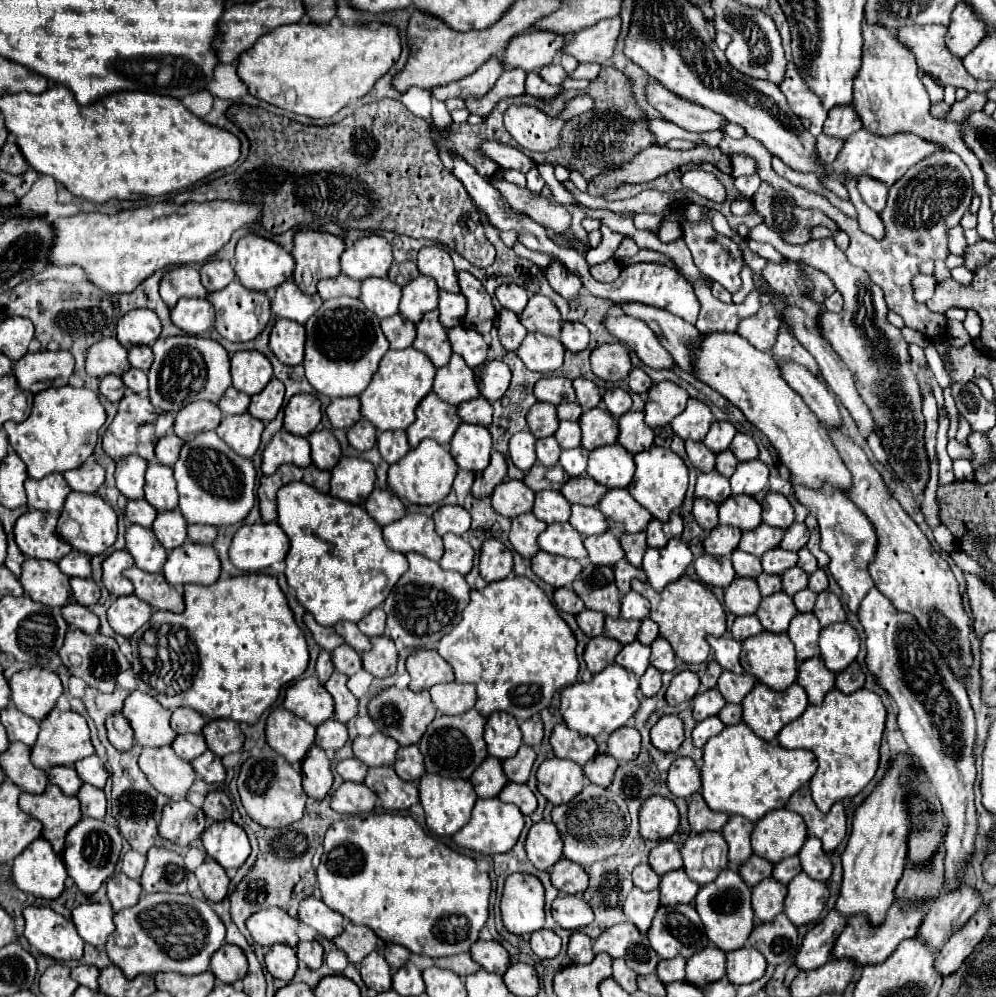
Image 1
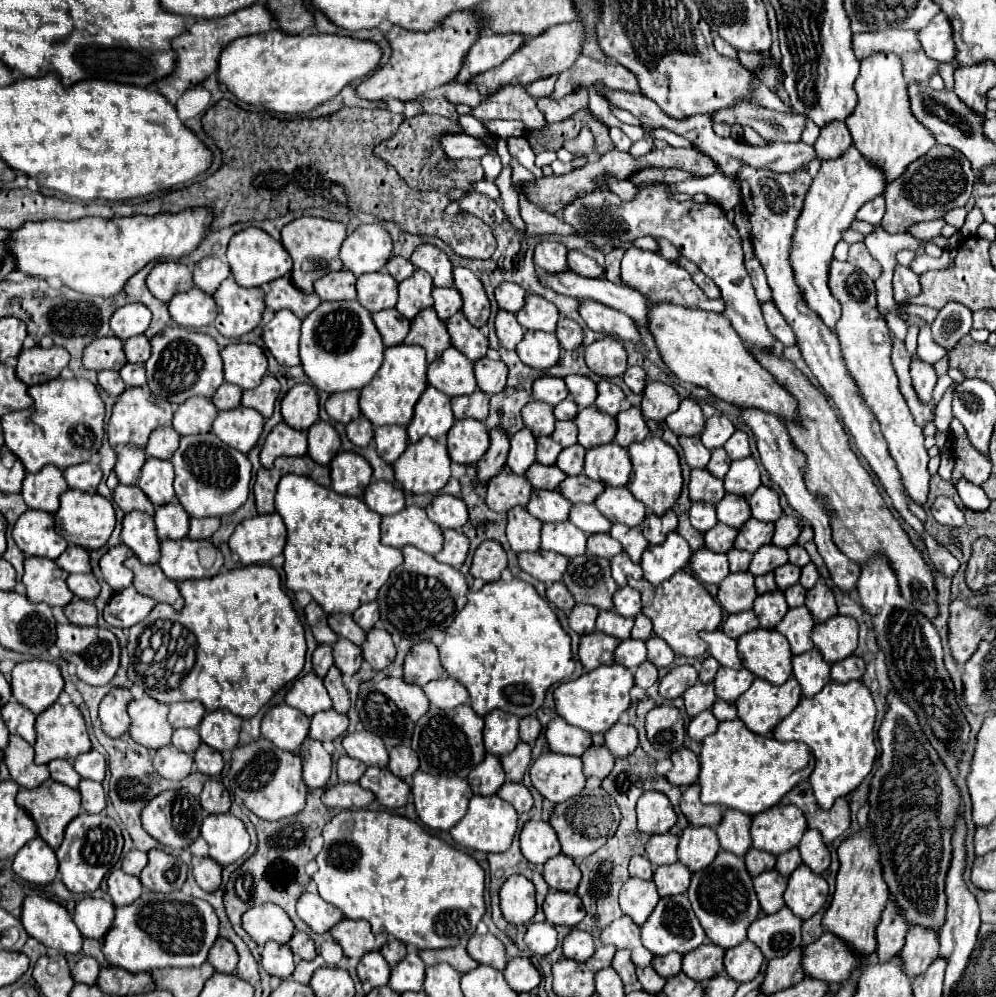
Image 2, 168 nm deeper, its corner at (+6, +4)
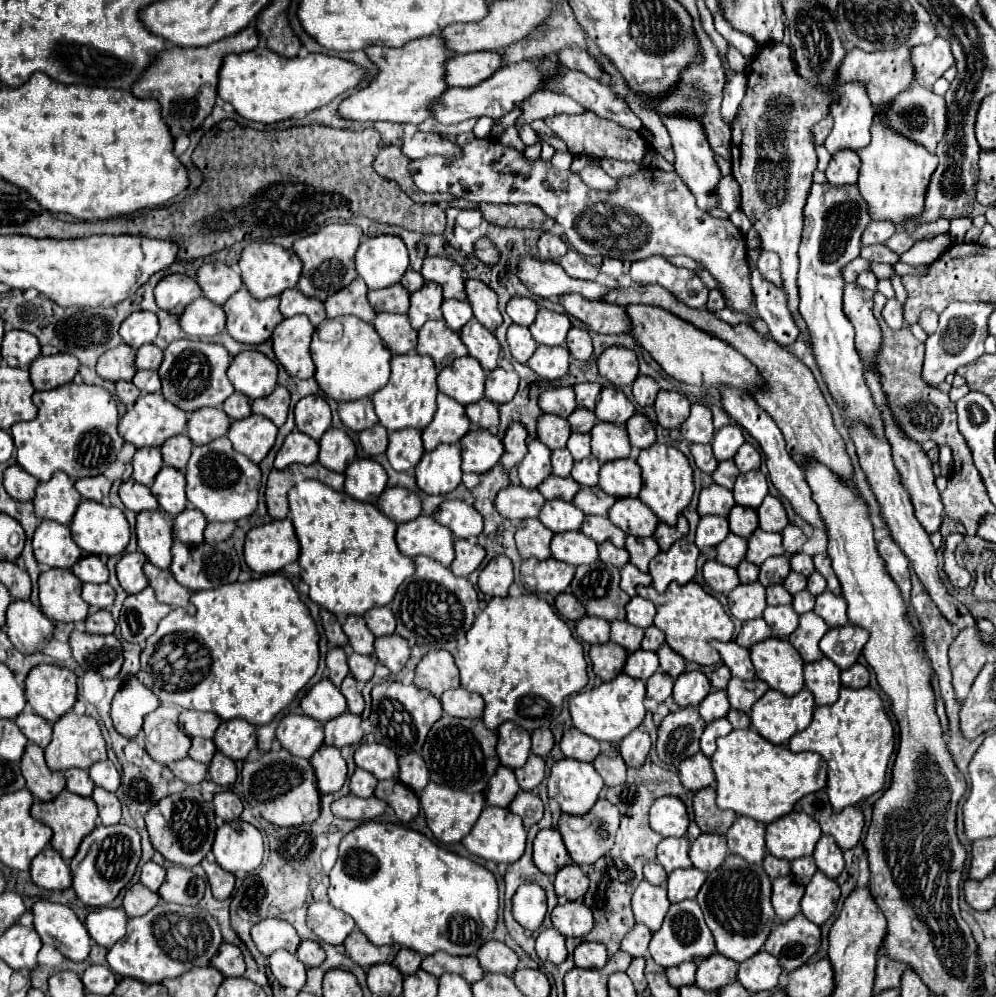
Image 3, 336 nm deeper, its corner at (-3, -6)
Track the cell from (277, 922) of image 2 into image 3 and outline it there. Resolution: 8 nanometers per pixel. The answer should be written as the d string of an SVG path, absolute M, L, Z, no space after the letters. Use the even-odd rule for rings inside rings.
M264 919L258 925L252 927L252 939L262 955L270 955L276 949L286 949L290 953L296 953L300 937L288 921L280 919Z

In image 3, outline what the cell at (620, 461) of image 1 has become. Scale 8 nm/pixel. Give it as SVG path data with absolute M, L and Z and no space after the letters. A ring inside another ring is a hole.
M614 459L602 465L600 469L600 489L608 495L620 499L620 497L638 497L638 491L642 487L640 479L640 467L636 461L628 459Z

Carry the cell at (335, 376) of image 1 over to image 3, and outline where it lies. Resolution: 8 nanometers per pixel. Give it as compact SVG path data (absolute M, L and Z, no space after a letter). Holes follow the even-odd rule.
M352 315L338 317L338 321L342 325L342 333L330 335L332 341L320 339L318 331L314 333L312 339L312 359L316 365L314 379L326 397L336 401L356 401L376 393L388 383L392 353L388 351L384 341L380 341L380 335L376 333L376 329L372 329L370 323L364 323ZM338 397L348 397L348 399L338 399Z

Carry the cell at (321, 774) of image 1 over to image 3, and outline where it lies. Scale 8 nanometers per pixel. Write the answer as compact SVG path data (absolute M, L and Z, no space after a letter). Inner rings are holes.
M322 745L310 759L314 771L316 771L316 781L318 781L318 791L320 793L336 793L346 781L346 761L340 755L340 749Z

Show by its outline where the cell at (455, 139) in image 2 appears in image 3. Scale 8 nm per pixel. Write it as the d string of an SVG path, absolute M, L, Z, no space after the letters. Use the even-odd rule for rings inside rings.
M416 131L414 135L402 135L402 151L410 159L420 159L428 155L456 155L460 153L460 145L438 133Z

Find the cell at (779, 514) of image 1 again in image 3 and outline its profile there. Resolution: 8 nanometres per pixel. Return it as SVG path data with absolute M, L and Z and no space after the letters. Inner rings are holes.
M768 495L758 507L758 517L762 531L782 531L788 525L788 517L782 503L772 495Z

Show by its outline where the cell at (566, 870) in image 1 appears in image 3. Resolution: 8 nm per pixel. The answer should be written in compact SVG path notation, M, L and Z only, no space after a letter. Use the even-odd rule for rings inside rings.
M572 863L556 873L554 887L558 897L566 897L568 901L578 901L588 891L588 877L578 865Z

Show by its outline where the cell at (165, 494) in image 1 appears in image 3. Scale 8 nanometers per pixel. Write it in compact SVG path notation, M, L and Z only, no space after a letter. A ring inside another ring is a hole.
M162 467L160 473L156 475L150 491L158 499L160 507L172 515L178 515L180 511L186 509L186 479L184 473L172 467Z

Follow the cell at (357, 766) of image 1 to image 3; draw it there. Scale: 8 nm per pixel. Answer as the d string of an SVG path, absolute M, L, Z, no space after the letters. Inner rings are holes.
M356 767L356 771L350 777L350 793L358 795L358 797L372 797L376 783L378 783L378 779L372 773Z

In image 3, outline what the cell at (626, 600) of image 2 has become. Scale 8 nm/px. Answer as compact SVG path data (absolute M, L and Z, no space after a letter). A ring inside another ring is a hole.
M632 597L626 605L626 621L636 625L636 627L650 627L652 625L652 619L654 619L654 613L656 613L656 607L652 601L648 599L642 599L642 597Z

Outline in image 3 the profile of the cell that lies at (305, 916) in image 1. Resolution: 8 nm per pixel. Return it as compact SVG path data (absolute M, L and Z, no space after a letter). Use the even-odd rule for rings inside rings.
M312 903L308 907L308 927L318 935L320 941L338 945L352 933L352 917L334 909L330 903Z

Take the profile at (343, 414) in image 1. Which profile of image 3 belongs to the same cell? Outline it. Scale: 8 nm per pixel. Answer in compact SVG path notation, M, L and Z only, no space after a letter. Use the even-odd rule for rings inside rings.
M370 399L340 403L338 405L338 415L340 415L342 423L352 431L364 431L364 429L378 423L378 417L374 413L374 407L372 407Z

